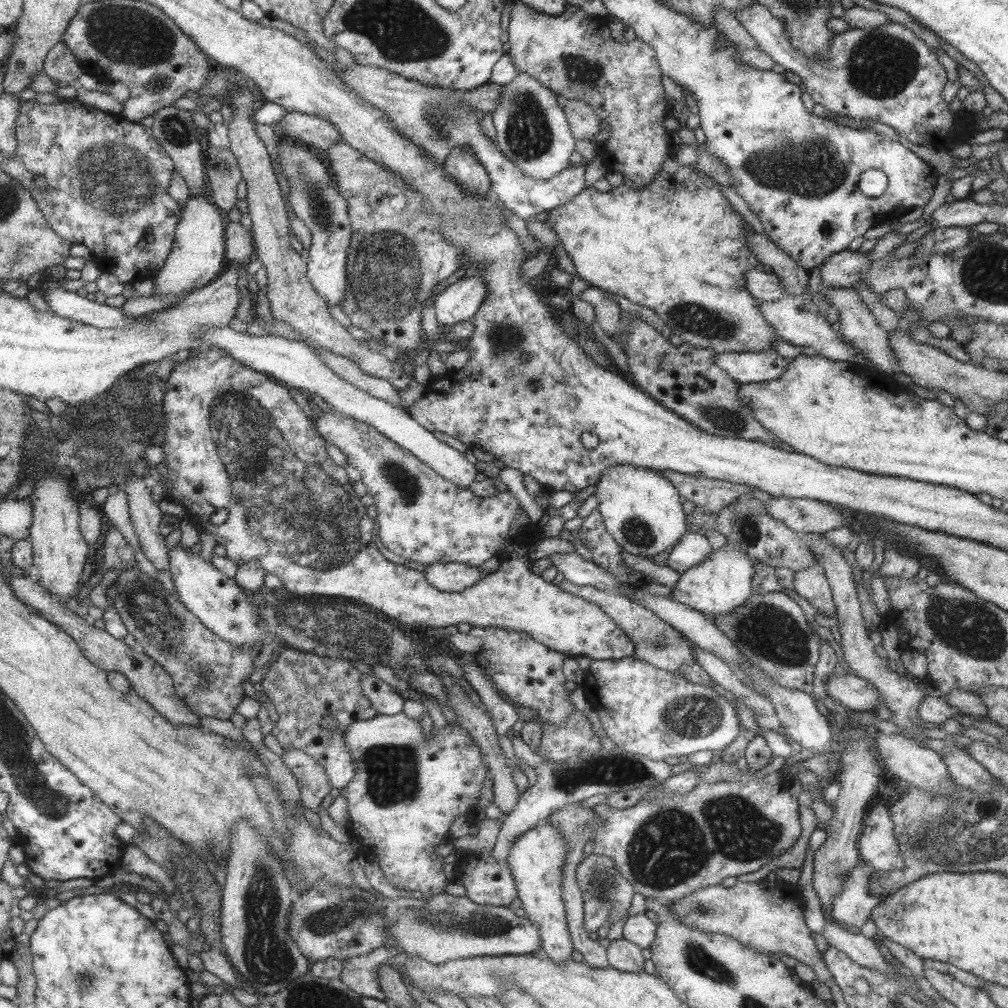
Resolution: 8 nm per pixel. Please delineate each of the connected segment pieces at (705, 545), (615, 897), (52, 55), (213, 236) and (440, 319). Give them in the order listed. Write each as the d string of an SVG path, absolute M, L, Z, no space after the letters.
M686 530L677 544L669 549L666 564L671 570L681 574L697 562L703 562L703 558L711 552L713 549L701 532Z
M594 853L585 856L576 868L576 884L589 899L599 898L613 904L607 925L627 917L627 908L633 896L631 884L622 878L611 858Z
M63 40L56 44L45 60L44 72L60 86L71 86L84 73L79 59Z
M205 191L197 196L189 196L187 202L183 204L180 211L180 220L175 230L175 242L165 258L163 266L151 275L154 290L153 295L181 295L183 291L190 291L205 286L212 282L211 278L219 272L221 262L223 262L223 224L219 214L215 212L215 208L205 200Z
M477 276L461 277L434 297L434 314L439 329L471 320L488 296L487 284Z

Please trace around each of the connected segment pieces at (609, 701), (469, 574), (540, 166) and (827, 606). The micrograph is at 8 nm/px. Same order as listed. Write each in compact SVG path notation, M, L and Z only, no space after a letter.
M634 655L619 660L591 661L584 671L580 687L593 712L599 717L601 730L616 748L651 760L682 759L694 752L724 750L739 732L739 716L735 708L711 687L693 684L681 674L665 672L648 661L637 660Z
M433 563L424 566L422 572L428 583L441 592L461 592L480 579L477 567L461 563Z
M518 72L511 82L505 83L501 87L500 106L497 106L496 110L491 113L491 119L495 127L497 148L525 175L537 180L547 180L565 170L569 165L569 155L573 152L575 144L566 122L566 116L559 104L558 96L541 85L536 78L525 72Z
M817 561L805 569L794 572L793 590L807 600L813 609L823 612L820 614L827 617L835 614L831 585L824 574L824 568Z

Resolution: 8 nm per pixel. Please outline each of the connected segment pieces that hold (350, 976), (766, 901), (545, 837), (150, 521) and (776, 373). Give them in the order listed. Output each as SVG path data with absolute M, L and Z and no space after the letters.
M377 948L363 956L345 959L342 961L343 968L338 979L344 981L360 997L386 1002L386 996L377 981L377 968L379 964L398 954L398 948Z
M761 879L757 882L737 882L731 888L709 886L669 902L669 909L681 924L688 925L689 928L731 936L745 949L763 955L792 957L809 966L815 980L828 988L832 985L832 974L824 964L821 948L817 948L817 940L813 940L813 928L809 928L809 920L805 920L805 903L801 888L797 885L787 886L777 879Z
M540 823L538 826L531 827L529 832L523 832L511 847L506 863L516 884L516 892L524 916L539 928L540 953L553 962L563 965L567 961L565 958L569 958L571 954L572 944L567 934L567 914L563 914L567 909L564 906L564 892L561 886L568 845L557 830L548 824Z
M129 476L125 477L122 484L122 490L127 493L129 519L145 558L153 564L157 572L169 572L168 549L163 541L164 536L157 530L162 513L151 500L150 488L145 486L142 479Z
M725 352L716 354L716 366L740 385L775 380L788 368L788 362L789 360L774 352Z

